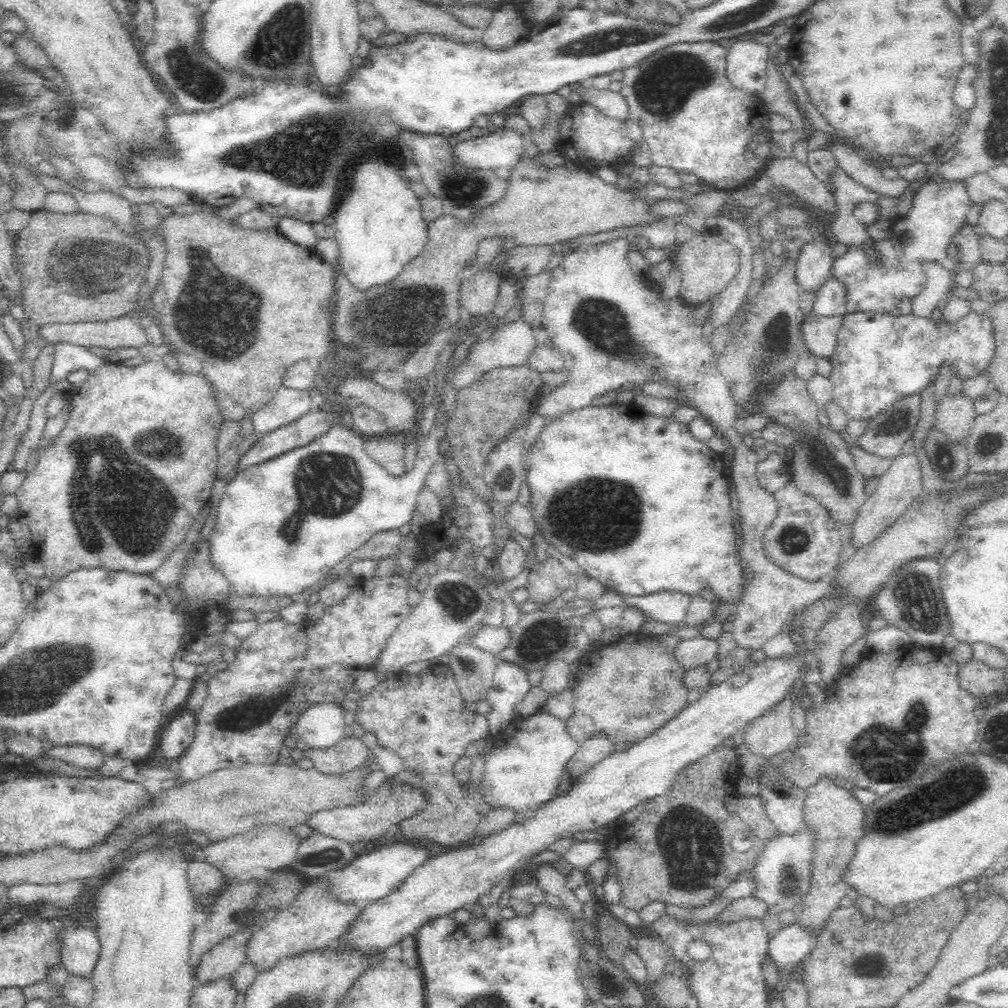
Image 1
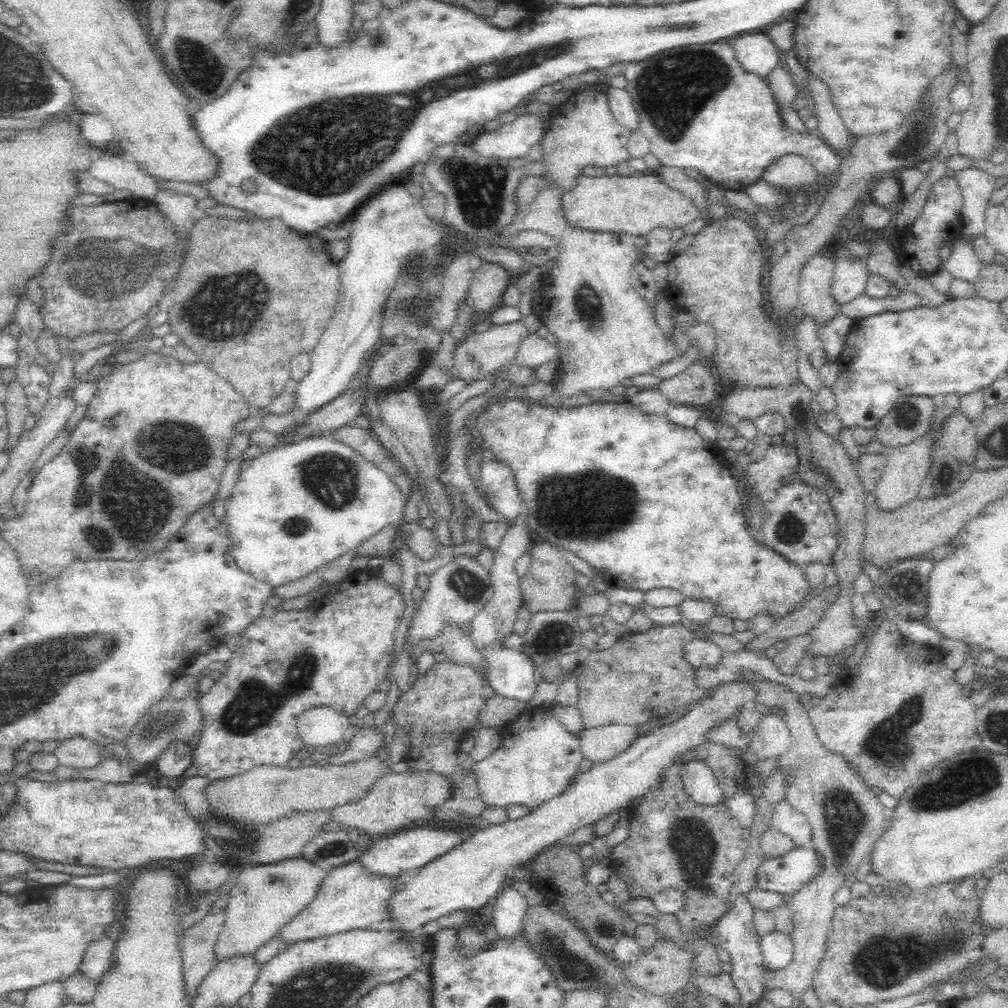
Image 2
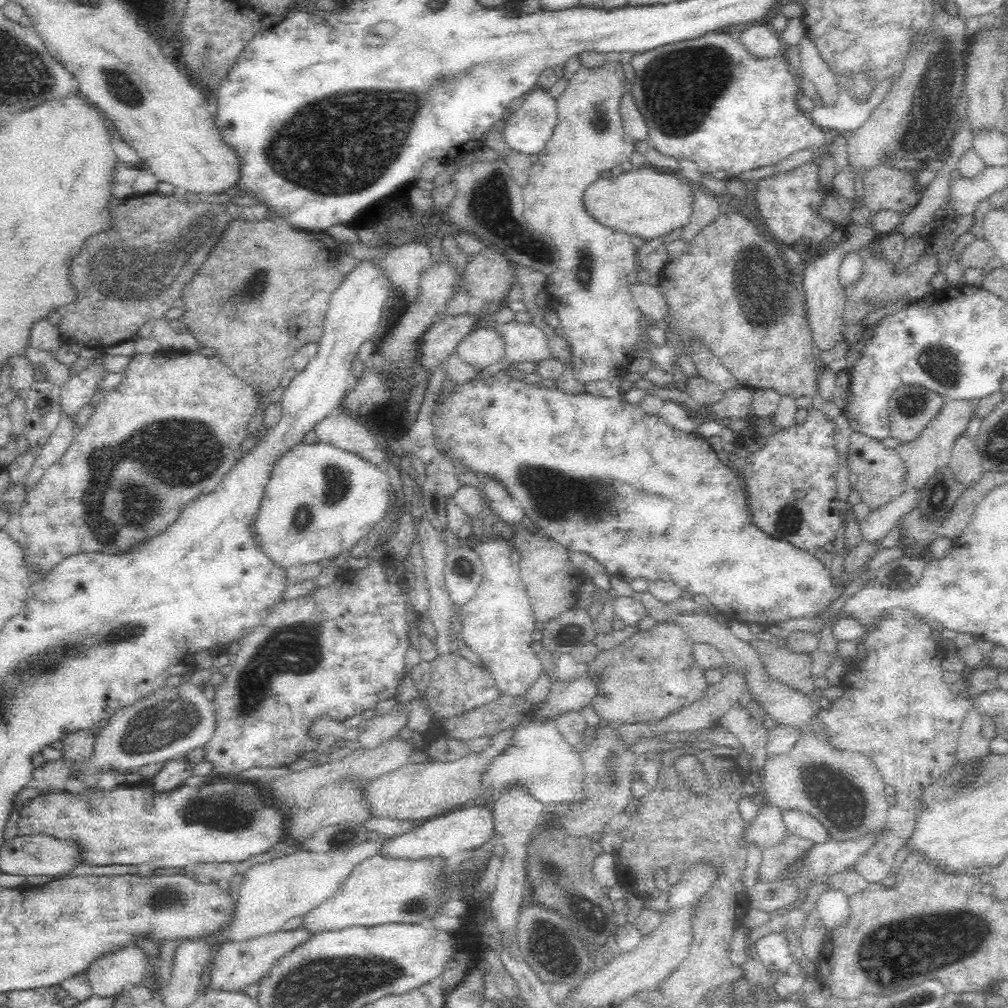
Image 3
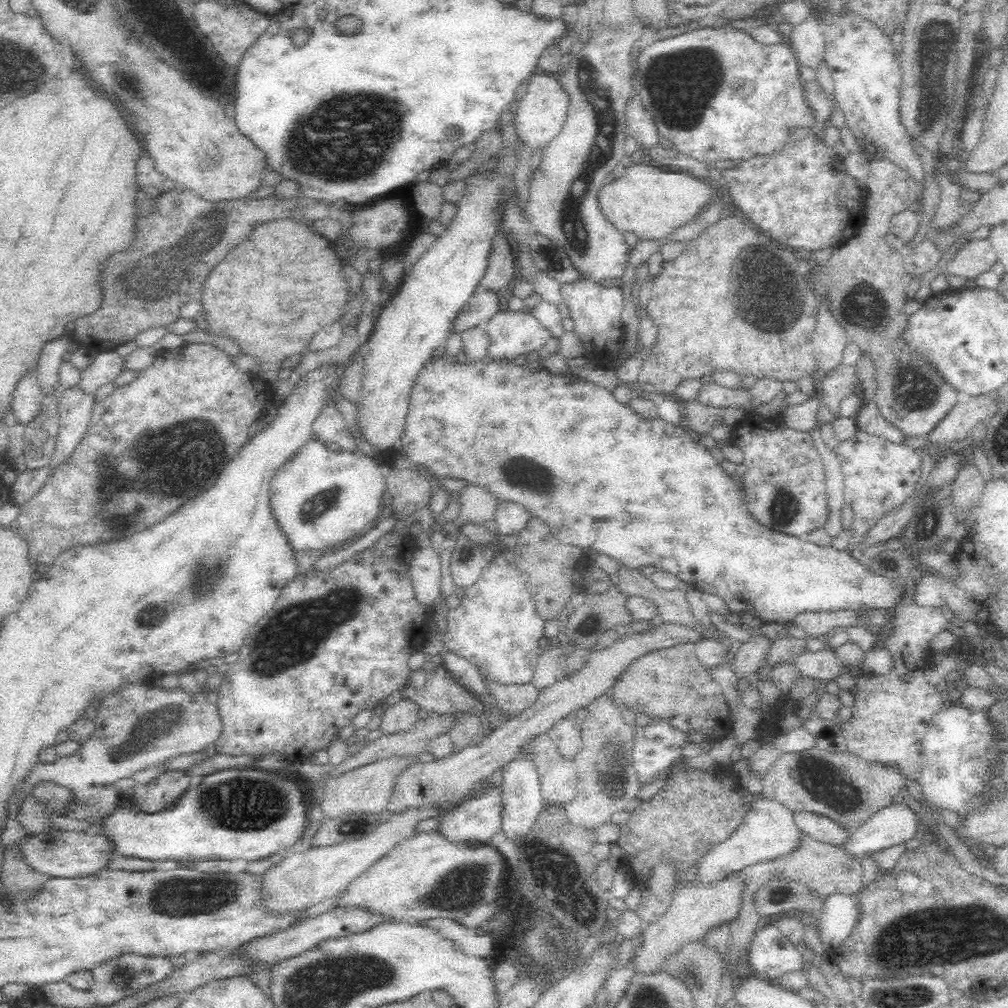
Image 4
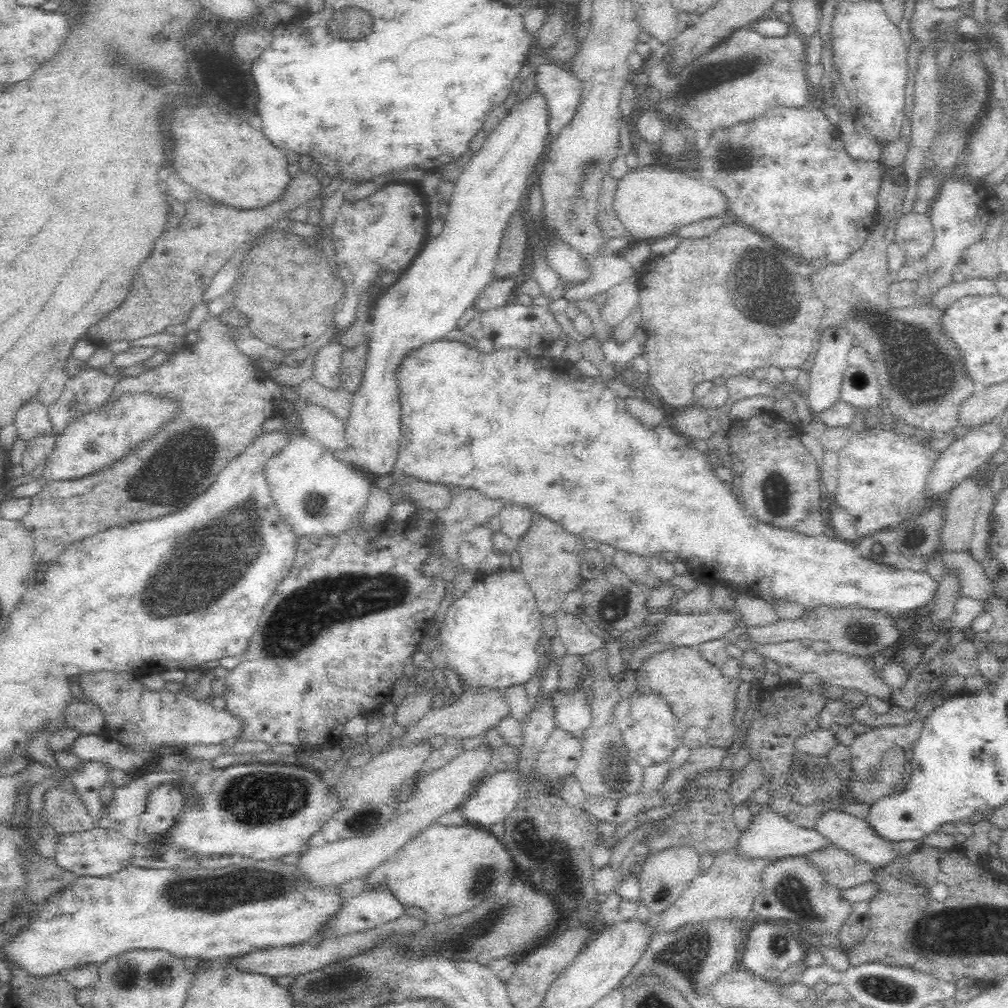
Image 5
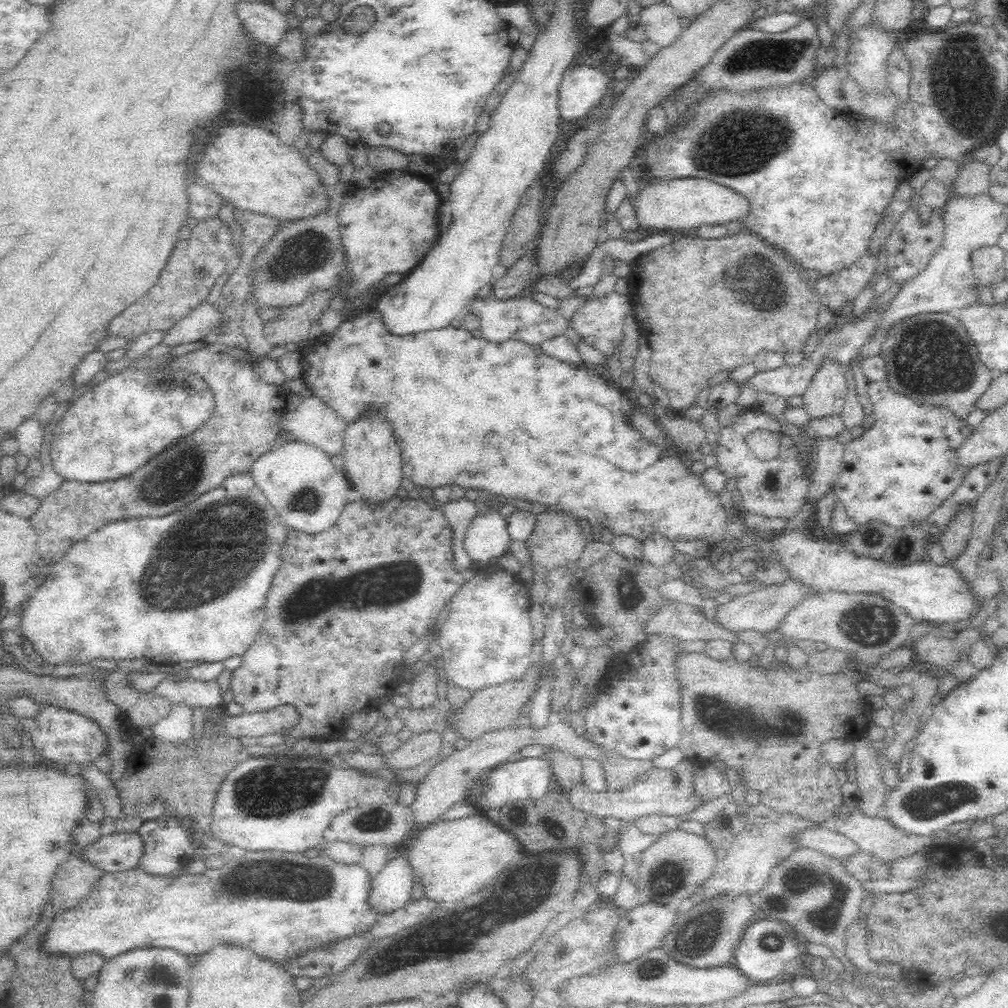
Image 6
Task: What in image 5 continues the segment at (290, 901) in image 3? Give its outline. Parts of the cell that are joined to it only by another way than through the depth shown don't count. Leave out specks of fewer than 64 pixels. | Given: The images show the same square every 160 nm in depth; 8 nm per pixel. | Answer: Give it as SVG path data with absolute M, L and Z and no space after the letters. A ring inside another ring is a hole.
M484 740L478 748L466 750L461 748L461 753L441 768L432 769L421 777L411 799L407 803L396 806L396 814L386 821L378 830L364 836L364 838L340 838L340 840L326 840L322 828L308 840L306 849L300 852L297 866L302 866L316 882L335 882L340 884L352 880L368 870L375 869L387 858L396 854L409 840L418 836L436 820L449 811L463 807L464 802L472 794L477 779L485 775L484 770L490 768L492 759L498 759L498 752L492 749L492 744Z

